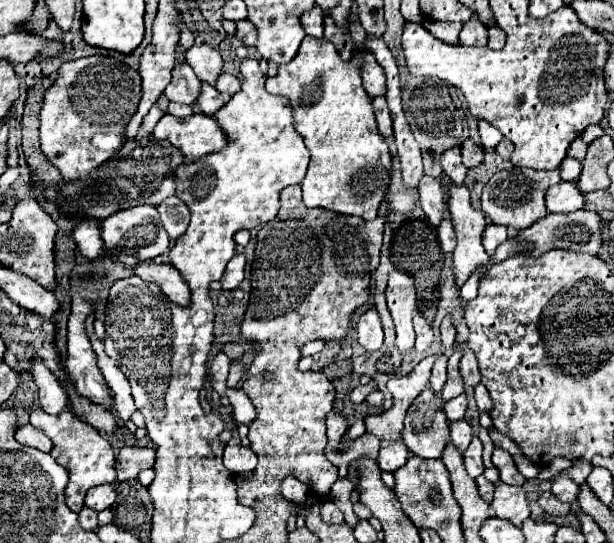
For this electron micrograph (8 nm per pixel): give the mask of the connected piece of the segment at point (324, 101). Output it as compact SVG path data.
M307 35L297 55L289 63L279 65L277 75L267 79L267 91L273 95L289 97L293 107L295 129L299 131L307 149L311 151L311 163L305 179L301 181L303 203L307 207L323 207L341 215L375 219L377 209L385 199L387 187L391 183L391 153L387 143L381 139L377 131L373 101L361 85L361 63L363 63L363 55L359 47L353 49L353 57L349 61L343 61L331 41L323 37L313 39Z

